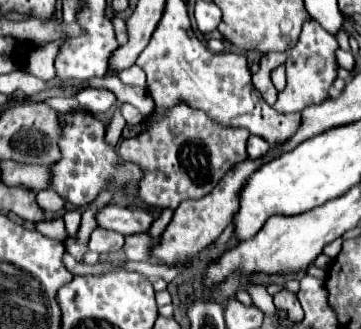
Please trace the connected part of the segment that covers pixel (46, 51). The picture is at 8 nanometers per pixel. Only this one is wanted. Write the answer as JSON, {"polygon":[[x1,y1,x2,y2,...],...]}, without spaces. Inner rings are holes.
{"polygon":[[59,38,59,40,53,40,49,44,37,46,33,52,29,52,21,70,31,74,31,76,37,76,41,80,51,80,55,76,55,58,57,58,65,40,67,38]]}

